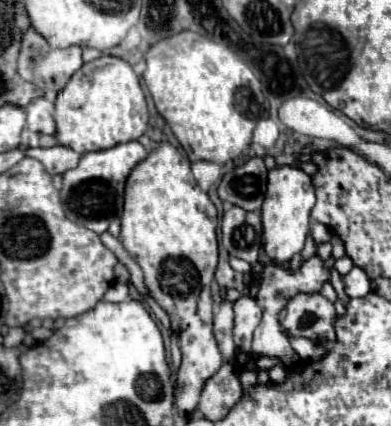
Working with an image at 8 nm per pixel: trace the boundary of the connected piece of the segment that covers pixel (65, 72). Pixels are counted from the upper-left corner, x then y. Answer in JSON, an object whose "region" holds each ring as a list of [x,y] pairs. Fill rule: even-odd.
{"region":[[[29,27],[27,33],[23,33],[21,53],[19,53],[19,75],[25,81],[31,81],[39,89],[43,89],[43,93],[45,93],[45,97],[49,101],[55,101],[57,93],[67,85],[67,81],[71,79],[71,75],[81,69],[81,65],[83,65],[81,47],[73,45],[73,47],[67,47],[67,49],[55,49],[33,27]]]}

